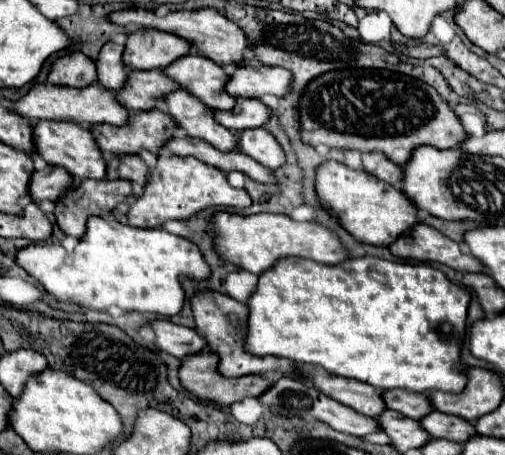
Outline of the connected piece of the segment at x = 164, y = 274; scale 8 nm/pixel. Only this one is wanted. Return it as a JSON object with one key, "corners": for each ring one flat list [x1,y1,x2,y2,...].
{"corners":[[92,216,86,224,86,234,80,238,78,246,68,252,60,244,30,244,16,252,16,264,24,268,34,280,38,280,44,290,58,302,76,304,92,310,110,310,112,306,122,312,154,312,160,316,174,316,182,310,184,290,180,280,184,276,204,280,210,276,210,268,204,262,198,246,182,236,170,234,166,230,140,230,128,224,120,224,110,216]]}

